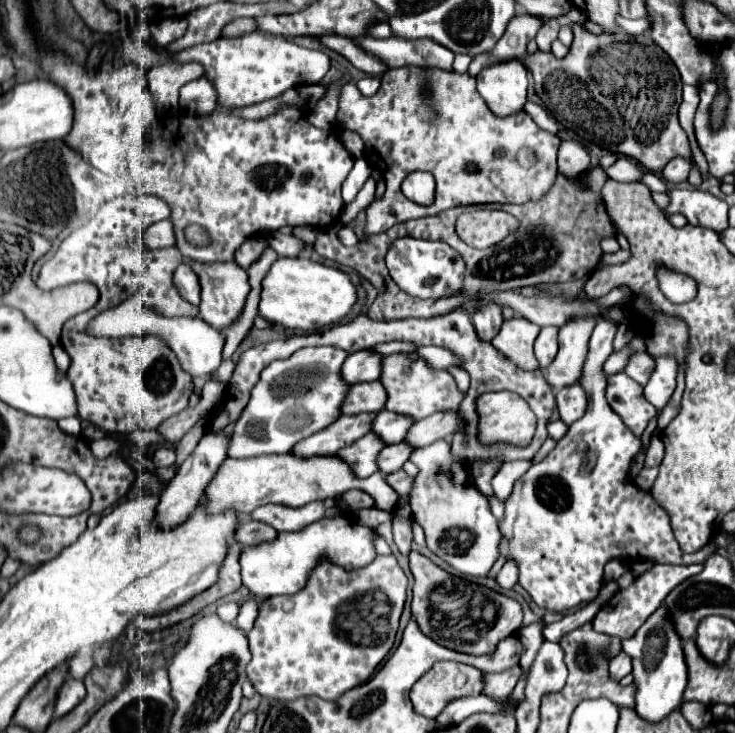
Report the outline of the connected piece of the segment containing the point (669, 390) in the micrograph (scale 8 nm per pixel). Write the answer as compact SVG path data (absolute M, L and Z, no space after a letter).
M655 356L653 360L655 360L655 370L653 370L649 382L645 384L645 398L657 410L661 410L669 402L669 398L677 386L675 378L677 378L679 362L675 356Z

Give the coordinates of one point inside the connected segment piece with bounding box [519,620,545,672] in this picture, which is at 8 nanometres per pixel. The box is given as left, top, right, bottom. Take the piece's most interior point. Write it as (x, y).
(530, 636)

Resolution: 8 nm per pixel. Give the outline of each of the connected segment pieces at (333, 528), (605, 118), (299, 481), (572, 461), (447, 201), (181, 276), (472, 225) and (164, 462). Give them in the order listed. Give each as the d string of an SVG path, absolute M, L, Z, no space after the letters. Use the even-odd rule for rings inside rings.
M349 512L333 518L321 518L301 532L279 532L273 544L259 544L259 548L243 548L239 556L241 578L251 594L259 598L275 594L293 594L303 588L309 570L317 564L319 558L327 556L331 562L355 570L371 564L377 556L375 540L379 538L377 530L361 526Z
M573 24L573 44L565 58L555 58L549 52L537 50L535 54L525 56L525 66L531 70L535 80L535 92L543 100L549 114L579 134L583 140L593 142L609 152L625 154L639 162L647 172L659 172L671 158L681 156L691 160L691 148L685 130L679 126L677 108L681 104L681 76L675 64L669 60L667 54L651 40L649 34L641 36L627 36L623 32L617 34L589 34L583 30L581 24ZM567 72L575 80L549 80L553 74Z
M291 452L277 456L257 456L249 460L233 460L229 458L211 480L207 488L207 510L223 512L233 508L241 514L251 514L255 508L265 504L281 504L291 508L301 508L309 502L323 502L327 498L341 496L343 492L357 488L369 492L375 500L375 508L391 512L397 504L397 492L385 482L385 476L373 474L365 480L357 478L349 464L339 456L295 456Z
M599 320L591 340L589 354L583 364L581 386L587 392L587 412L581 420L573 422L567 434L557 442L557 446L537 464L533 464L513 486L513 492L505 504L505 520L499 524L501 528L501 554L515 558L519 566L519 584L533 596L535 604L553 610L567 612L581 602L591 602L599 594L599 586L603 584L603 566L613 558L643 558L657 564L703 564L711 554L715 554L717 546L709 544L701 548L701 552L685 554L675 542L669 514L661 504L657 504L651 492L641 490L633 484L629 477L632 460L641 448L641 440L625 428L623 420L609 408L605 400L605 374L601 372L603 362L613 352L613 340L617 334L615 320Z
M405 66L387 70L383 74L383 84L375 96L363 96L359 88L349 82L343 86L337 122L345 130L357 132L365 142L365 160L383 174L387 190L381 198L375 198L367 208L367 224L365 224L365 238L375 236L379 232L389 230L391 226L421 218L433 216L437 212L457 208L457 206L473 206L473 204L525 204L529 200L539 200L553 184L557 174L557 148L559 136L539 128L533 124L527 112L517 112L511 116L495 116L481 94L475 88L475 78L469 74L445 72L439 68L419 68L419 66ZM475 162L479 172L475 176L465 172L465 164ZM411 172L429 172L437 182L437 198L433 204L423 206L415 204L401 192L401 182Z
M183 264L181 268L177 268L177 272L175 272L175 278L173 278L173 282L175 282L175 286L179 288L179 294L185 298L185 300L189 300L189 302L193 302L195 306L201 302L199 300L199 296L201 296L201 284L199 284L199 276L195 276L195 272L193 272L193 268L191 266L187 266L187 264Z
M475 210L457 220L459 236L473 248L489 248L501 242L515 228L517 220L503 210Z
M159 446L155 452L153 452L153 464L157 468L161 466L171 466L175 462L175 452L171 446Z

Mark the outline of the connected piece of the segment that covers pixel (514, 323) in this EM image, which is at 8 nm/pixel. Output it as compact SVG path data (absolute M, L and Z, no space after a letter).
M513 316L511 320L503 322L499 334L491 340L491 344L511 362L515 362L521 370L537 370L539 362L533 354L533 342L537 334L537 324L529 322L523 316Z

